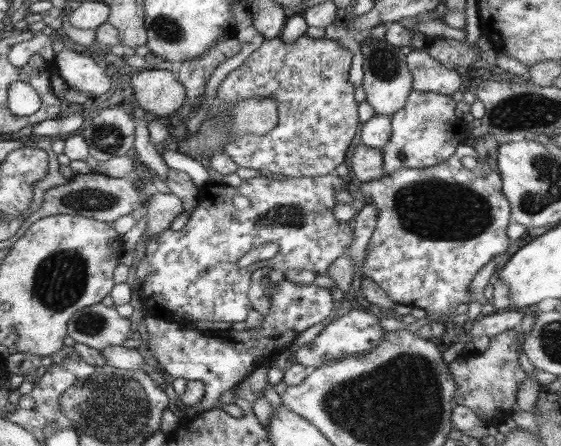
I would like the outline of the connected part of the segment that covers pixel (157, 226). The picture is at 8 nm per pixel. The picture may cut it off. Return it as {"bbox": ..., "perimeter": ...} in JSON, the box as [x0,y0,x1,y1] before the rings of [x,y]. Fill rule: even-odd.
{"bbox":[145,192,184,238],"perimeter":[[[171,192],[152,195],[148,200],[148,208],[145,210],[148,218],[145,231],[151,233],[151,238],[163,230],[170,229],[176,216],[180,216],[184,212],[182,202],[178,200],[176,194]]]}

